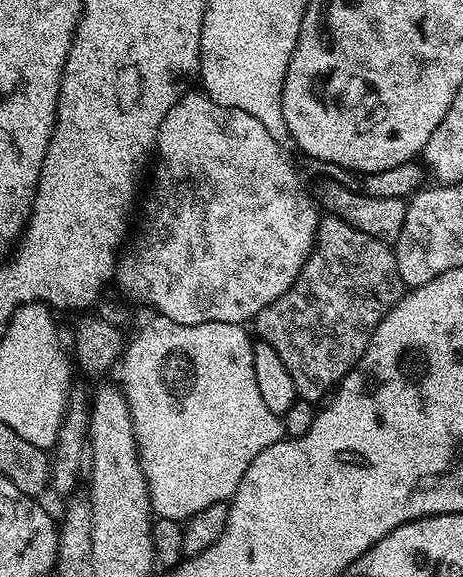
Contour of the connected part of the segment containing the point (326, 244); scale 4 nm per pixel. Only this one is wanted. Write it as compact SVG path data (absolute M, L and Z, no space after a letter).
M323 215L315 233L315 248L305 267L301 267L293 287L289 287L281 299L269 303L269 307L253 318L254 332L259 332L258 336L277 351L277 359L281 359L285 371L289 371L289 379L293 379L296 394L302 400L304 397L307 401L322 402L361 359L373 331L404 292L392 246L373 239L373 235L365 235L365 231L357 231L357 227L351 227L345 219Z

